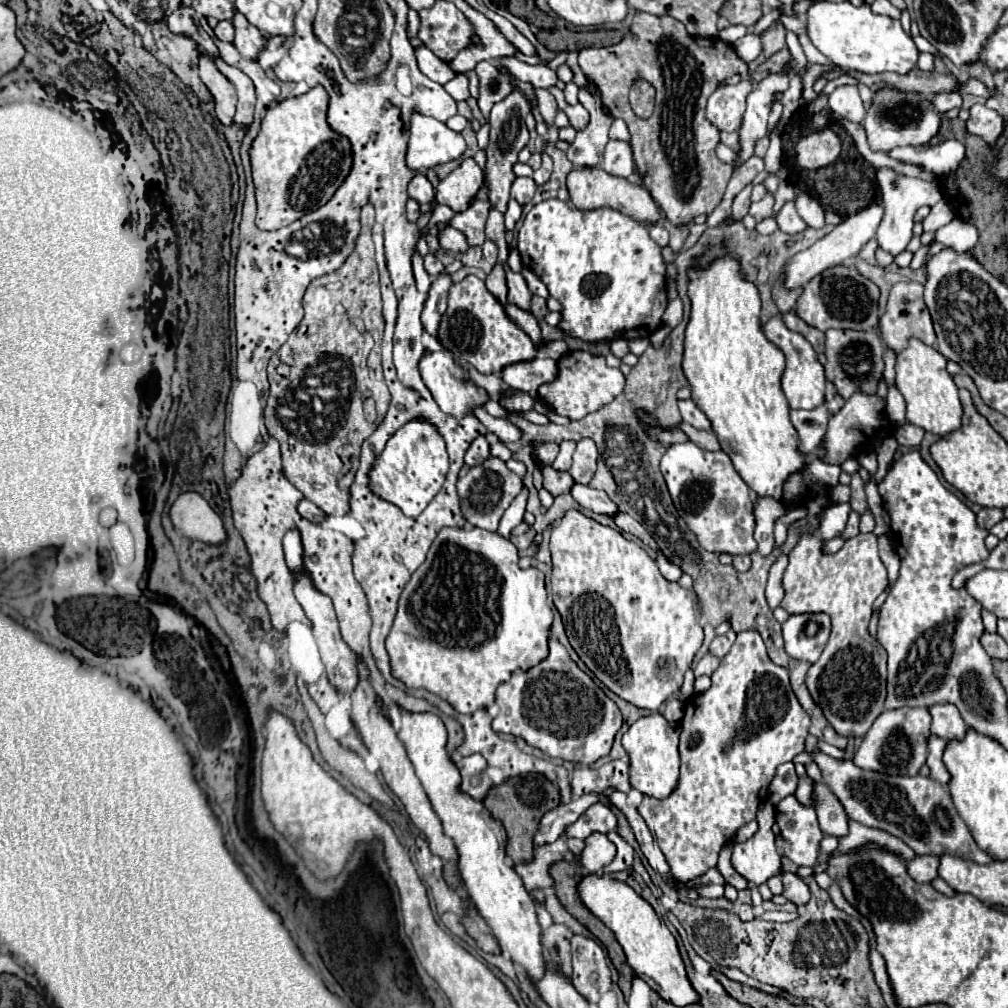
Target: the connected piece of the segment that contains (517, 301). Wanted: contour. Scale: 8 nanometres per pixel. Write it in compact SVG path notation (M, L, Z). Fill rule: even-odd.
M504 263L504 271L506 271L506 283L508 283L508 303L518 305L520 309L530 309L532 293L528 291L524 277L520 273L514 273L506 263Z

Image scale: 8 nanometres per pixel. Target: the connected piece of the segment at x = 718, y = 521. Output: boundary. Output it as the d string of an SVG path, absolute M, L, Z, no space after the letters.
M692 441L676 443L664 453L660 469L678 515L696 535L702 549L728 555L750 555L756 551L754 499L724 451L710 453L696 447Z

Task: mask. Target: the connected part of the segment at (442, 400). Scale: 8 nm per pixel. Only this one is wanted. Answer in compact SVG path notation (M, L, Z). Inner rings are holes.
M434 351L434 353L426 353L422 357L422 365L420 365L420 373L422 373L422 379L426 383L426 387L430 389L432 397L436 399L436 403L440 405L440 409L456 419L472 413L476 407L482 407L490 397L488 393L474 385L472 379L468 377L466 369L460 367L454 359L452 359L452 353L446 353L446 351Z

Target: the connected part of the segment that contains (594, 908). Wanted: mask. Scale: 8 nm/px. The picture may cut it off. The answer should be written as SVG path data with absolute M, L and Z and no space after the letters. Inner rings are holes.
M588 875L582 879L578 885L578 893L582 903L602 921L606 927L616 935L618 943L622 945L628 965L634 969L634 973L644 979L664 1001L676 1005L676 1007L686 1007L692 1003L698 1003L700 997L694 991L694 987L688 981L684 961L678 951L678 943L674 935L668 931L666 925L658 919L654 913L652 905L644 901L632 887L628 887L622 881L616 881L612 877L596 877Z

